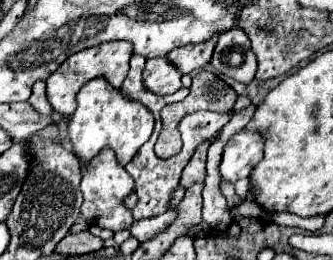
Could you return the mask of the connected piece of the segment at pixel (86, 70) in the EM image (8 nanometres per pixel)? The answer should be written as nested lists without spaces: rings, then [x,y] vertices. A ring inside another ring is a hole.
[[[113,41],[107,45],[97,45],[95,49],[85,49],[83,53],[75,53],[71,55],[49,79],[47,79],[47,99],[51,101],[51,107],[55,113],[63,115],[63,117],[71,117],[71,113],[75,111],[75,93],[81,89],[83,83],[103,77],[111,83],[111,87],[119,89],[123,79],[127,77],[127,69],[129,69],[129,59],[131,59],[131,45],[127,45],[127,41]]]

